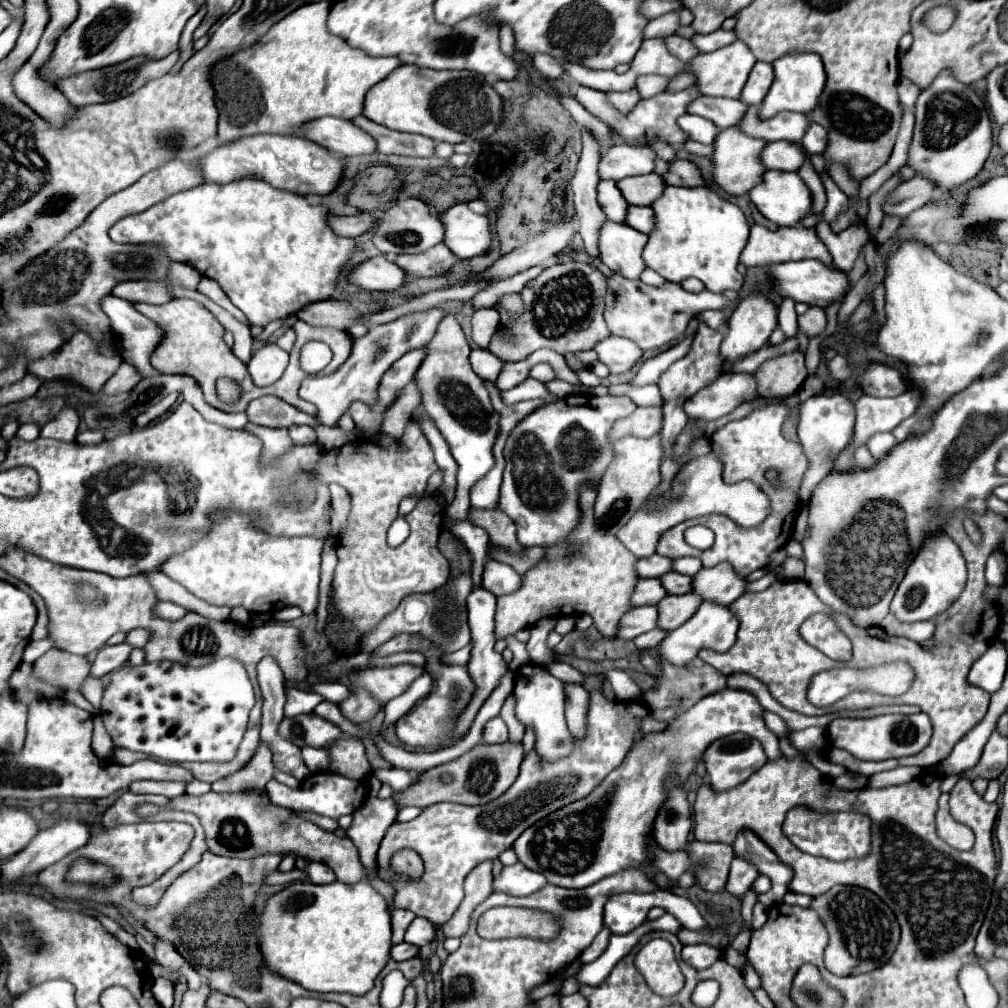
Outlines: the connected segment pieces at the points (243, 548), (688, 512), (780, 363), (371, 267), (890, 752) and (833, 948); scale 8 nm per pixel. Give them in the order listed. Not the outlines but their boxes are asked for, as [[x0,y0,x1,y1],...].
[[161,512,325,615],[617,447,771,557],[757,351,807,397],[351,257,407,291],[829,713,931,761],[811,885,899,975]]

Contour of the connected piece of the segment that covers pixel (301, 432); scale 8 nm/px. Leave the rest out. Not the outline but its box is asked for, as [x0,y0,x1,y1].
[289,425,315,445]

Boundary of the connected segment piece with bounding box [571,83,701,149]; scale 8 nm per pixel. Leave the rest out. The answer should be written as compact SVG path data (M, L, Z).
M571 83L571 93L573 93L573 97L575 97L587 111L591 111L591 113L593 113L595 117L599 117L603 123L607 123L609 127L613 127L613 129L619 133L619 137L623 139L623 143L627 143L627 145L653 145L653 143L657 143L657 141L663 141L663 143L669 143L669 145L675 147L675 149L683 147L683 143L687 141L685 133L683 133L683 131L679 129L679 125L677 125L677 119L679 119L681 115L685 115L689 103L693 103L693 101L701 95L695 85L689 87L689 89L685 89L685 91L677 91L677 93L663 91L663 93L655 95L655 97L651 97L651 99L641 99L639 105L637 105L631 113L623 115L623 113L617 113L617 109L613 109L613 105L609 105L607 95L601 93L601 91L595 91L595 89L581 87L581 85L577 85L577 83Z

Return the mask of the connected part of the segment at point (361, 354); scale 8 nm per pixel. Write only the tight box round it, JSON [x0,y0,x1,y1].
[299,307,447,427]

